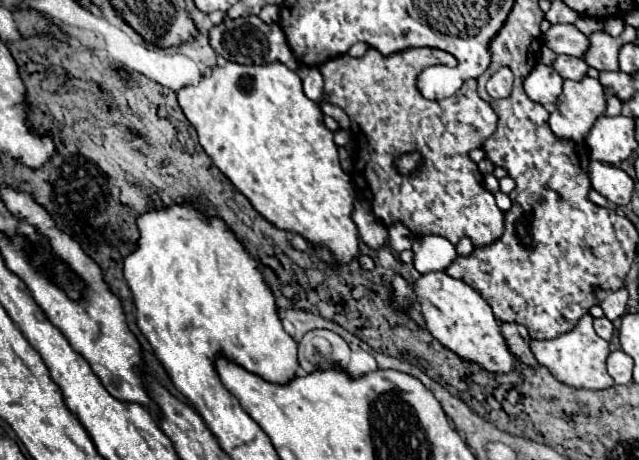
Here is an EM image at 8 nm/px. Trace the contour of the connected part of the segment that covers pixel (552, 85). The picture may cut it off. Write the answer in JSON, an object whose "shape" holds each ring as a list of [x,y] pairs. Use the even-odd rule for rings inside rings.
{"shape":[[[537,64],[525,80],[525,92],[533,102],[551,106],[561,94],[561,84],[563,84],[563,78],[555,72],[553,66]]]}

